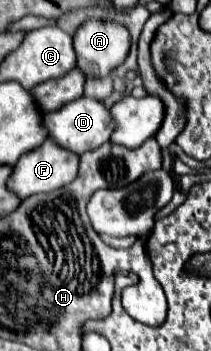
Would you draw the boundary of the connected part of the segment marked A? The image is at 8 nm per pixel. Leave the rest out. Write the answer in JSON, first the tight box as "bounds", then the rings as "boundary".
{"bounds":[73,21,129,77],"boundary":[[[85,21],[73,35],[77,67],[85,77],[107,77],[129,53],[129,31],[113,21]]]}

